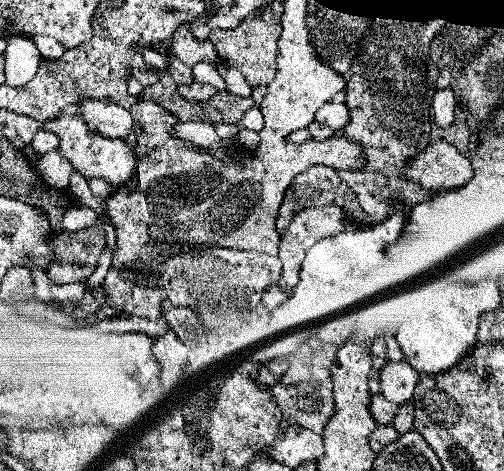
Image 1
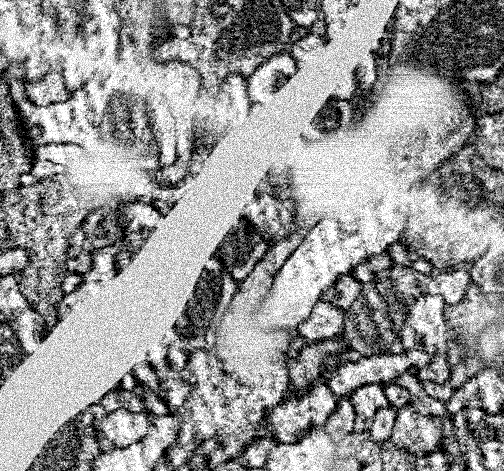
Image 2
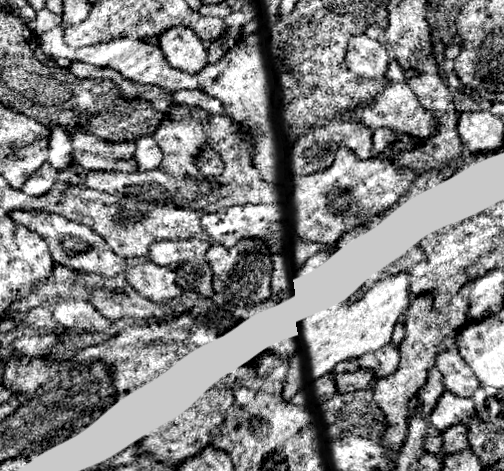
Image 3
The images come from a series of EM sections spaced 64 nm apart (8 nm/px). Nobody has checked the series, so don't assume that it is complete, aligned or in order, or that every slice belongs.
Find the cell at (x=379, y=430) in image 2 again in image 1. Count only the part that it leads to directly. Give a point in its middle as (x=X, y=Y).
(x=405, y=421)

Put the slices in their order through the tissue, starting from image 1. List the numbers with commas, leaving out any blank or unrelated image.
1, 3, 2

